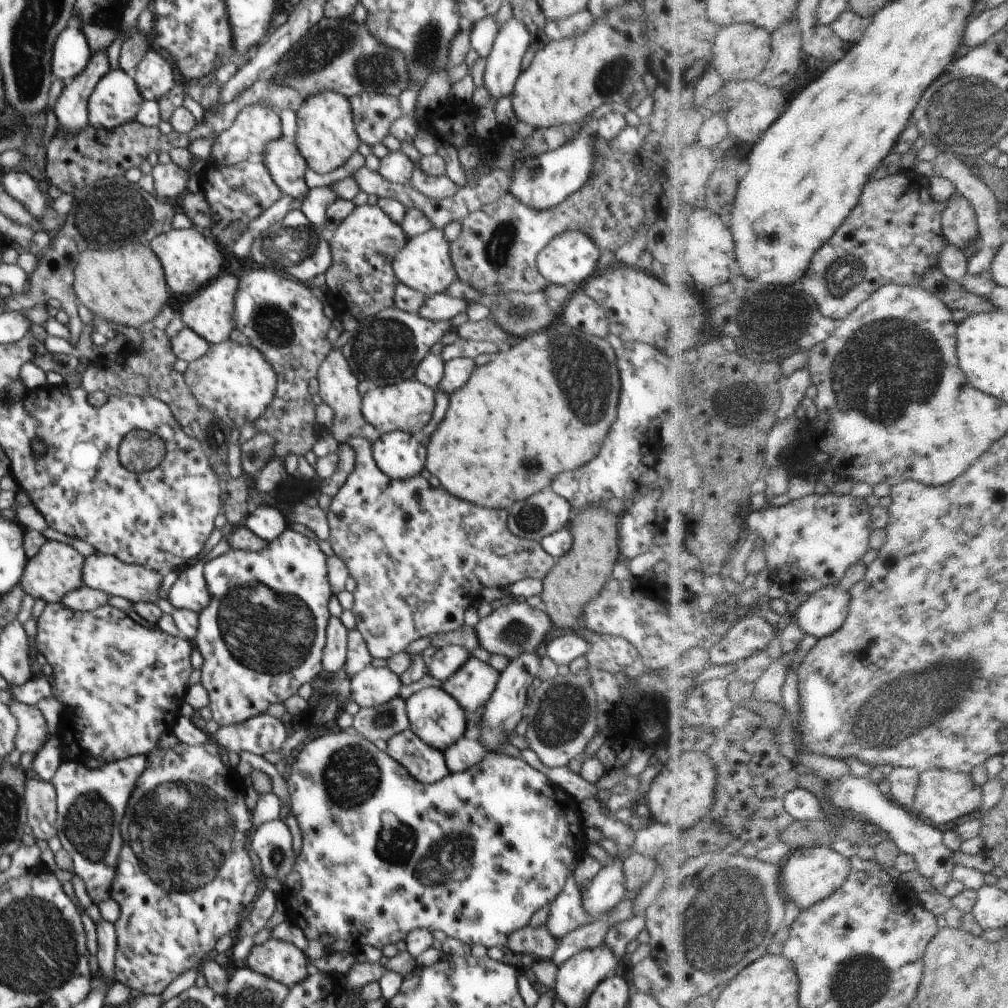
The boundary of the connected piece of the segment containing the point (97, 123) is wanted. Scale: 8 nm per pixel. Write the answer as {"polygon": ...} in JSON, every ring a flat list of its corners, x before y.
{"polygon":[[120,68,110,70,88,98,89,126,96,131,113,130,135,121,144,101,132,77]]}

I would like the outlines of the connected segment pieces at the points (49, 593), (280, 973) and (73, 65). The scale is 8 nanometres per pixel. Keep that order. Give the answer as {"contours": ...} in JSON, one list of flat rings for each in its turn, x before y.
{"contours":[[[48,539,46,544,42,544,38,554,27,560,19,585,25,594,35,600,44,600,47,604,61,603,68,592,73,592,84,585,82,582,84,560,85,558,70,544]],[[272,937,264,944,254,945,243,963,288,988,306,980,312,971,304,951]],[[69,23,67,28,63,32,60,32,52,48,51,70,54,79,58,78,62,81,74,79,86,68,92,56,93,54,90,52,88,40,81,27,76,23]]]}

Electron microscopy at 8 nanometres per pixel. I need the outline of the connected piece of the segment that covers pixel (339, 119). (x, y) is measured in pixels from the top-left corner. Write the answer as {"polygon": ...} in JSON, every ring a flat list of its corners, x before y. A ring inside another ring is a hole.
{"polygon":[[328,90,304,97,296,116,296,148,306,160,307,168,312,168,316,174,328,174,344,167,350,156,358,151,361,141,355,130,349,98,340,92]]}

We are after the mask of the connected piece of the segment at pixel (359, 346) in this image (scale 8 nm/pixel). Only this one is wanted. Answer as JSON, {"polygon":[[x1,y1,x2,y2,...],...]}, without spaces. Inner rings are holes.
{"polygon":[[395,307,386,308,375,315,365,314,359,329,352,333,341,352,359,381,366,380,372,386,399,384,415,377,418,364,450,330,450,321,430,321,419,314,411,314]]}

